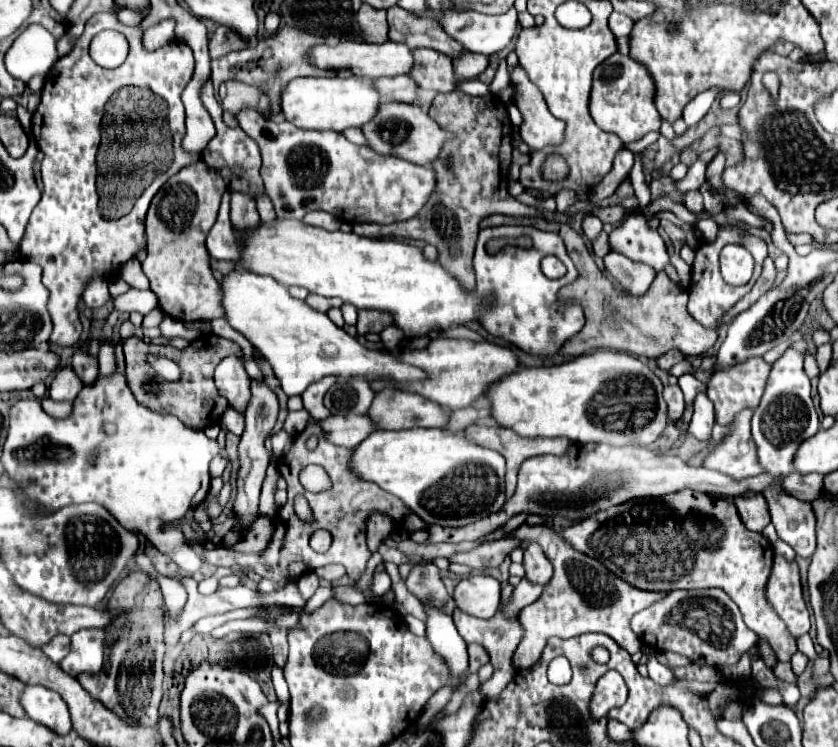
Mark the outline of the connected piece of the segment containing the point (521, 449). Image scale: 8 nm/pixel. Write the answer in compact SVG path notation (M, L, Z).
M469 426L463 430L465 436L475 438L479 446L487 446L491 450L501 452L507 458L507 500L515 492L517 472L521 462L529 456L537 454L563 454L573 442L565 438L523 438L511 430L499 428L499 426Z

